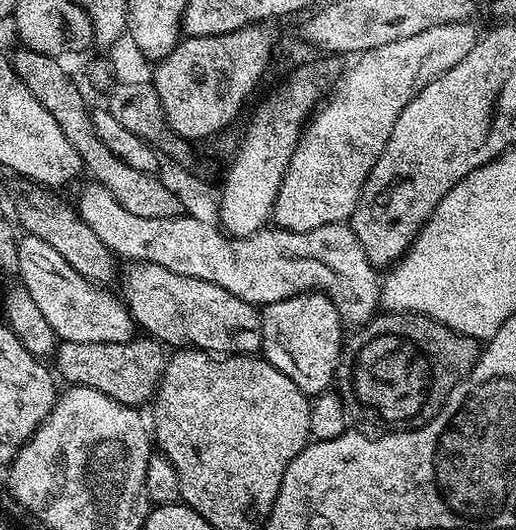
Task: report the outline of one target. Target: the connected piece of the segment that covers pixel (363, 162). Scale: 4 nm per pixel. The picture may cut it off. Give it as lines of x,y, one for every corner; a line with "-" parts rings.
468,21
442,23
442,27
430,27
430,31
410,35
410,39
359,54
352,70
335,82
330,96
300,134
288,170
279,178
277,199
270,205
273,222
291,232
347,222
390,131
394,131
394,123
398,123
398,115
406,111
406,103
438,75
450,71
454,63
462,63
474,51
477,40
478,32

